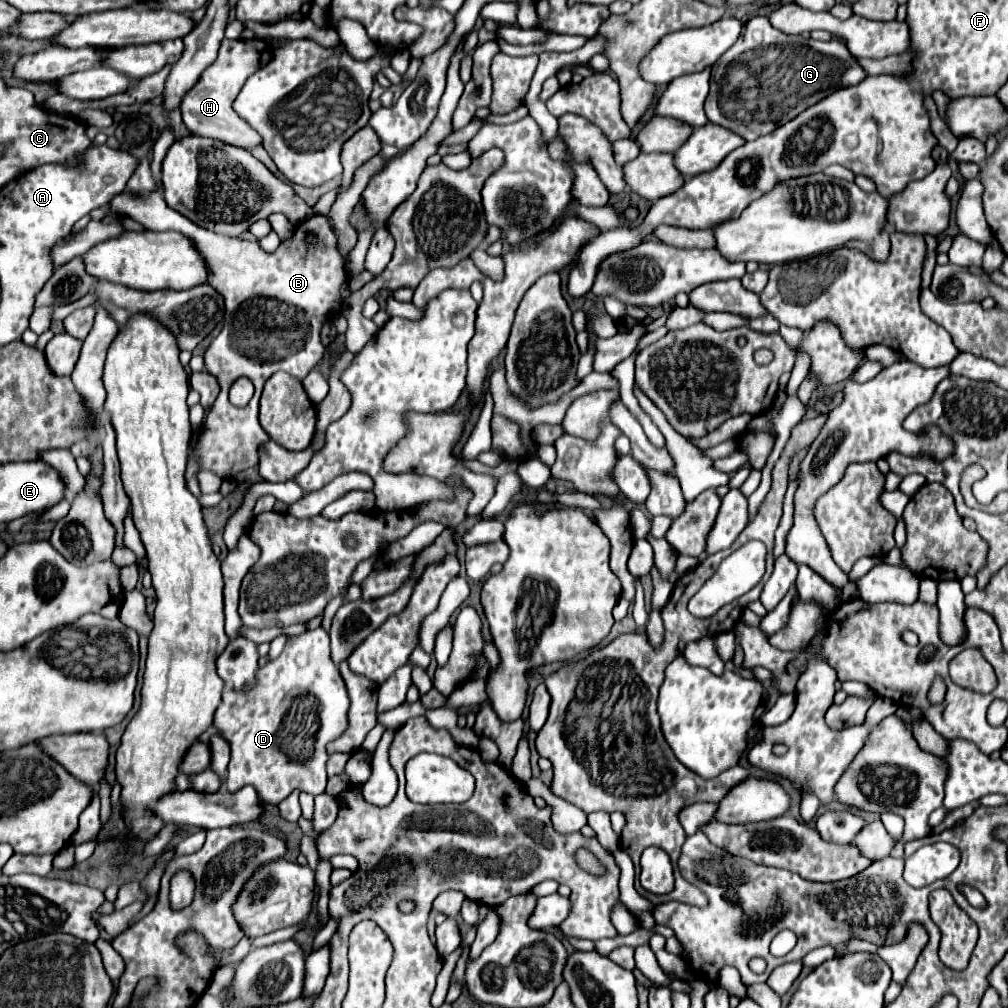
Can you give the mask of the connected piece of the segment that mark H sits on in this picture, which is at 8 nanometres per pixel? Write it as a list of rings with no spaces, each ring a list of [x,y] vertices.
[[[259,38],[223,40],[217,60],[201,74],[199,82],[189,90],[189,94],[185,96],[181,104],[183,122],[189,128],[189,132],[195,136],[225,140],[225,144],[233,144],[245,150],[257,148],[263,140],[245,120],[241,120],[241,116],[237,116],[237,112],[233,110],[233,100],[237,98],[245,80],[253,72],[257,72],[257,68],[261,68],[263,62],[269,62],[271,52],[273,48],[265,40],[259,40]]]

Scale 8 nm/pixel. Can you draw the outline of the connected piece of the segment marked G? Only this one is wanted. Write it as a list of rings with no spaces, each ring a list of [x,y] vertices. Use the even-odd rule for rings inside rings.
[[[755,16],[755,18],[751,18],[747,24],[743,26],[739,40],[713,64],[713,68],[711,68],[711,90],[709,90],[709,96],[707,96],[707,100],[705,100],[705,114],[707,114],[709,122],[719,124],[719,126],[723,126],[723,128],[729,128],[729,130],[741,134],[745,140],[755,140],[755,138],[759,138],[759,136],[765,136],[765,134],[773,132],[775,128],[783,126],[785,122],[793,120],[799,112],[803,112],[805,108],[809,108],[809,106],[813,106],[815,102],[819,102],[821,96],[825,98],[825,96],[831,94],[833,90],[839,90],[839,88],[843,88],[843,86],[853,86],[853,84],[861,82],[863,78],[865,78],[865,72],[861,70],[861,66],[859,66],[857,60],[849,54],[847,46],[845,46],[841,40],[833,38],[833,40],[829,40],[829,42],[819,42],[819,40],[805,40],[803,36],[789,36],[789,34],[783,34],[781,30],[773,28],[773,26],[769,24],[769,18],[767,18],[767,16]],[[753,56],[759,56],[759,72],[761,72],[761,68],[763,68],[763,70],[765,70],[765,68],[777,68],[777,70],[781,72],[781,74],[775,74],[775,82],[771,82],[771,90],[775,90],[775,94],[781,94],[781,98],[777,98],[777,96],[767,96],[767,94],[765,94],[765,96],[759,96],[757,100],[753,100],[753,102],[751,102],[753,108],[749,108],[749,106],[745,106],[745,102],[737,96],[739,90],[743,90],[743,88],[739,88],[739,84],[737,84],[737,80],[735,80],[735,74],[737,74],[737,70],[745,70],[745,72],[749,74],[749,66],[747,66],[747,64],[751,64]]]

